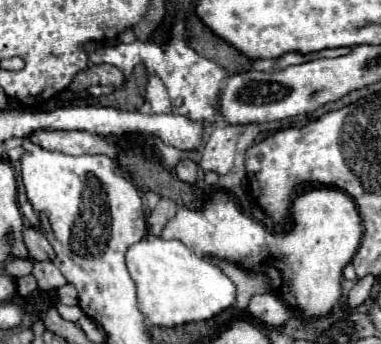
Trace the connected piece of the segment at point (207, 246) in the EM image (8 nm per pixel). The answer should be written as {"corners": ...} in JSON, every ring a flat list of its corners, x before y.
{"corners":[[325,186,303,190,293,200,291,218,293,218,291,224,283,232,273,234,259,222,247,218,239,210,237,202,227,192,217,192,205,204,205,208,201,212,181,208,177,212,177,216,171,218,163,226,161,238,179,240,185,246,189,246,189,250,193,250,197,256,219,256,219,258,225,258,225,260,231,260,237,264,241,262,241,266,251,272,263,272,271,280,271,292,277,294,287,306,301,310,307,318,321,318,339,306,341,276,343,276,345,264,351,262,353,254,359,248,359,240,361,240,361,232,363,232,361,218,359,218,359,212,357,212,353,200,345,192,341,192,337,188,325,188]]}

